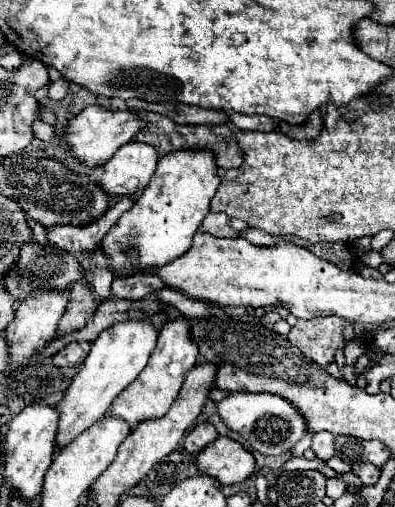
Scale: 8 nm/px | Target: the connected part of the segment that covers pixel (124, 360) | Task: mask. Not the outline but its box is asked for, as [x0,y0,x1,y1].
[55,320,157,448]

